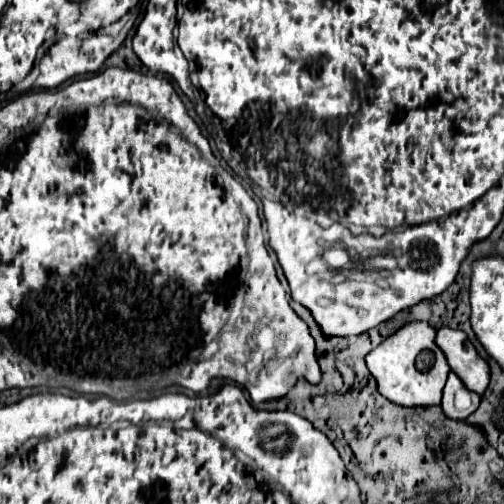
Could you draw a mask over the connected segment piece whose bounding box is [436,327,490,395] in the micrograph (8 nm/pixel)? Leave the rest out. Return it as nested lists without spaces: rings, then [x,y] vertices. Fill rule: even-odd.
[[[442,327],[436,333],[436,345],[446,355],[450,371],[474,393],[482,395],[488,387],[488,363],[476,353],[474,345],[466,339],[464,331]]]

